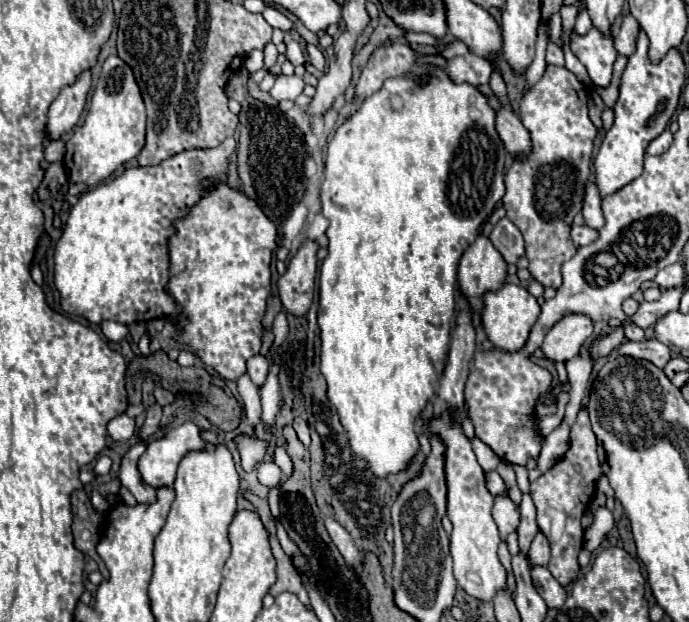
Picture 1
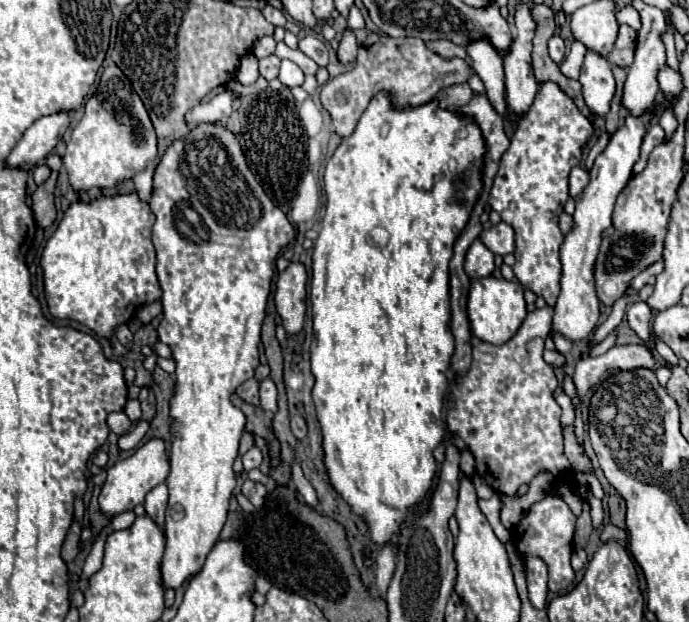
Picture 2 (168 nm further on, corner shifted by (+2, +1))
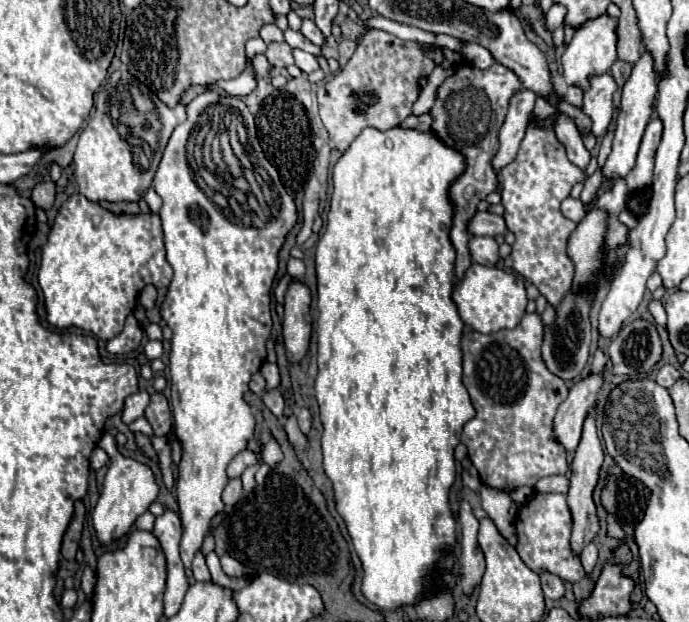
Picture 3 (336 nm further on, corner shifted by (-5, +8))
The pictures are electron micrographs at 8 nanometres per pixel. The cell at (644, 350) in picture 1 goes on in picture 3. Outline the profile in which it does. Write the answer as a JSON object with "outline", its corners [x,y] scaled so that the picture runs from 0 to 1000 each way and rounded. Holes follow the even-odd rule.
{"outline":[[[872,601],[852,605],[826,624],[823,643],[811,653],[803,678],[803,707],[808,707],[823,727],[837,720],[846,675],[855,656],[866,646],[869,627],[872,627]]]}

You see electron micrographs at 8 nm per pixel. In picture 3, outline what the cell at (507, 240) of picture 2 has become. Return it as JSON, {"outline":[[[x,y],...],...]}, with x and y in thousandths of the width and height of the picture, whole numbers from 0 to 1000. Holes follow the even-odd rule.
{"outline":[[[689,341],[681,354],[681,363],[678,363],[681,376],[687,379],[730,379],[736,373],[736,363],[730,357],[727,347],[721,344],[713,344],[713,341]]]}

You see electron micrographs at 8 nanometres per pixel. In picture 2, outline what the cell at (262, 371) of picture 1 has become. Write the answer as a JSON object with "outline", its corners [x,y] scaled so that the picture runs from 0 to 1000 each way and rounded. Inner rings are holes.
{"outline":[[[392,606],[377,613],[377,654],[392,664],[401,661],[401,619]]]}

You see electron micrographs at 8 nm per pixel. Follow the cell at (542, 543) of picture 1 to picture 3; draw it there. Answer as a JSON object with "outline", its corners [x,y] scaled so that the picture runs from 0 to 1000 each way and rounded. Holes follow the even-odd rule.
{"outline":[[[785,920],[785,942],[788,942],[788,952],[794,961],[800,965],[811,965],[817,955],[820,955],[820,942],[817,942],[817,932],[797,923],[797,920]]]}

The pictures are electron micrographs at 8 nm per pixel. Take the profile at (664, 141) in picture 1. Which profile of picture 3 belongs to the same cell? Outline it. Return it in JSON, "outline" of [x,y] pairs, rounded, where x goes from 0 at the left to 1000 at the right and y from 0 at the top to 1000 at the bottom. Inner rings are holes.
{"outline":[[[956,190],[942,193],[930,235],[927,235],[927,248],[925,248],[925,264],[922,270],[910,280],[910,299],[916,309],[930,309],[936,302],[945,299],[945,286],[948,286],[948,260],[951,260],[951,244],[954,235],[959,228],[959,215],[962,215],[962,199]]]}

